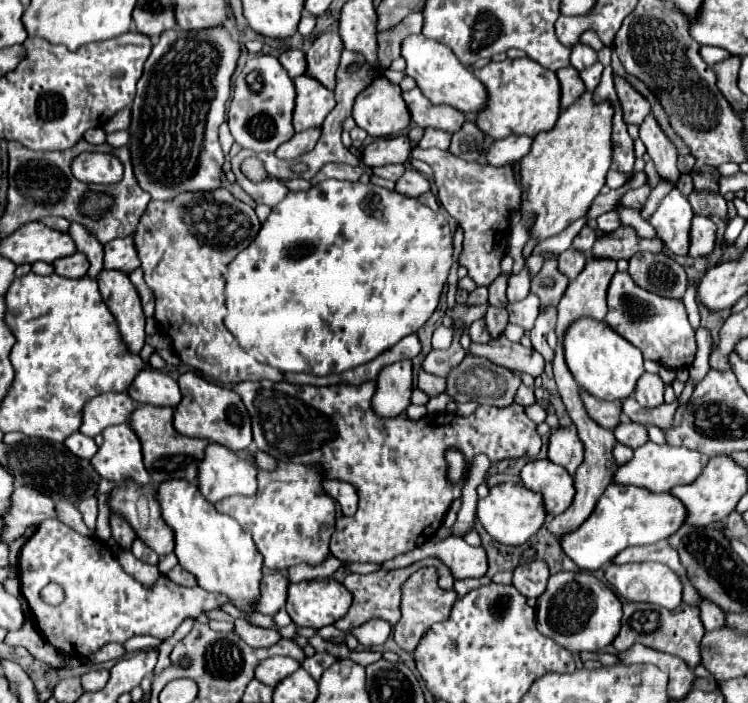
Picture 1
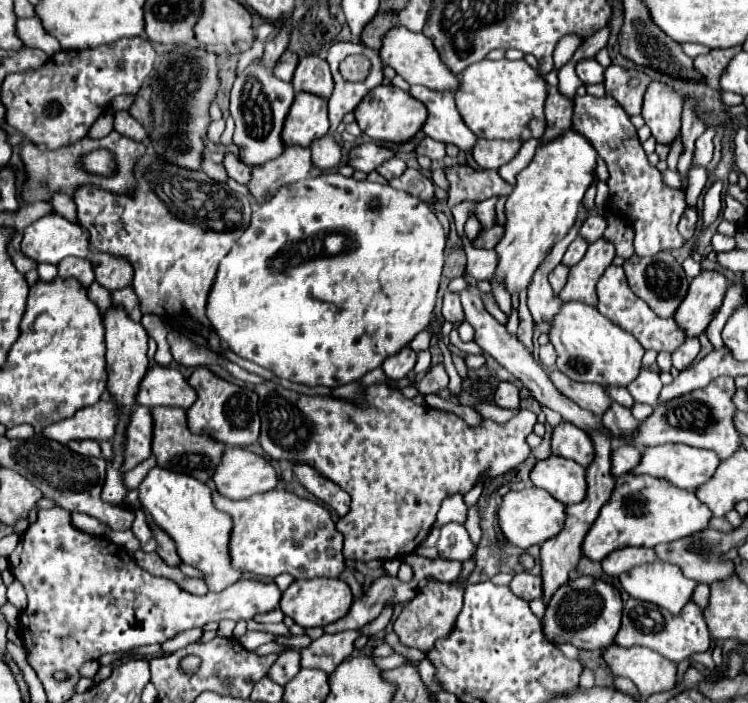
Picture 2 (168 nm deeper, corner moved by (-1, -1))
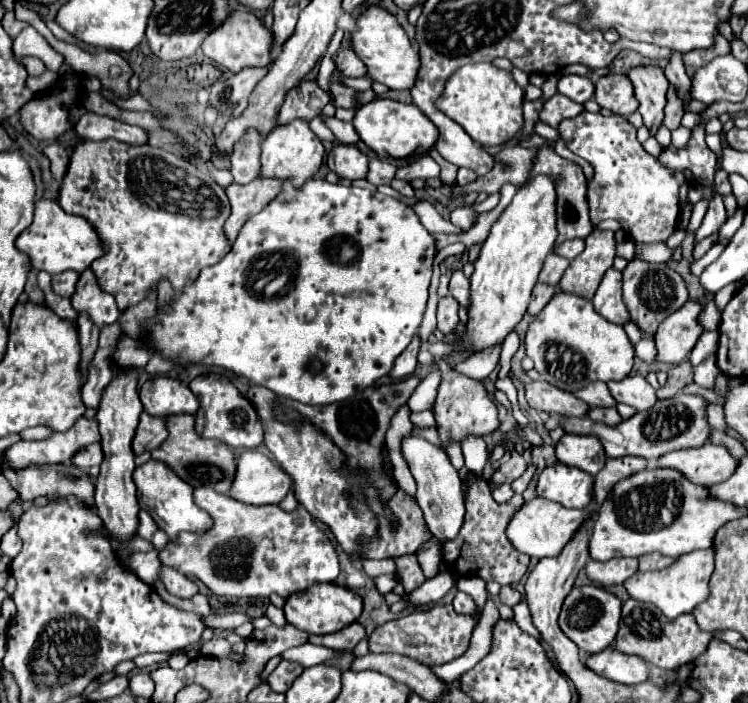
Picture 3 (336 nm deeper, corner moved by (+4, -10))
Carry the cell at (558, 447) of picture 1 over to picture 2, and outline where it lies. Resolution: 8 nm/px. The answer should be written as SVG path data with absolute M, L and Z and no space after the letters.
M562 421L552 431L552 453L564 459L578 461L578 465L588 467L594 459L594 445L586 431L574 427L570 421Z

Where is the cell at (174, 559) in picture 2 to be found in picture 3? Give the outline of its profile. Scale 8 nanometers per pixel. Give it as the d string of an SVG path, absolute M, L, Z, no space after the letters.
M163 566L163 570L161 570L161 580L163 580L163 586L167 588L167 592L173 594L173 596L179 596L179 598L191 598L191 596L197 594L195 582L189 580L185 574L173 570L173 568Z

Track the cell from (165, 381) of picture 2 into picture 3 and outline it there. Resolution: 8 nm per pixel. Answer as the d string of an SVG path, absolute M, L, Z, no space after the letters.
M155 376L141 386L141 402L151 416L173 416L173 414L195 414L199 410L197 396L189 386L169 376Z

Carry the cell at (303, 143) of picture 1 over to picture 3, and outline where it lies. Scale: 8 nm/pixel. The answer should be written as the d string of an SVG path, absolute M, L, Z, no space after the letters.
M261 178L249 182L245 186L231 184L227 188L227 198L231 202L231 216L227 218L223 230L225 230L229 244L235 242L243 224L251 216L255 216L259 210L263 210L281 188L283 186L279 182L261 182Z

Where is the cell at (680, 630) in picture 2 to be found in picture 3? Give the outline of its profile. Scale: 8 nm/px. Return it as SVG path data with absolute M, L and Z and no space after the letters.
M629 598L623 602L623 614L621 614L621 626L617 632L615 648L623 654L635 654L643 658L649 664L655 664L663 670L677 670L679 666L691 662L697 658L697 654L705 652L705 646L717 632L705 632L697 626L693 614L681 614L675 620L667 620L665 614L651 602L641 602L635 598Z

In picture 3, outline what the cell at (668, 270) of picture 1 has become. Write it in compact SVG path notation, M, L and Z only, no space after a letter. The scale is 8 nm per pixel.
M633 260L623 270L623 302L631 314L631 320L641 332L653 334L657 326L675 310L687 302L687 288L681 276L667 264L649 264L643 260Z

